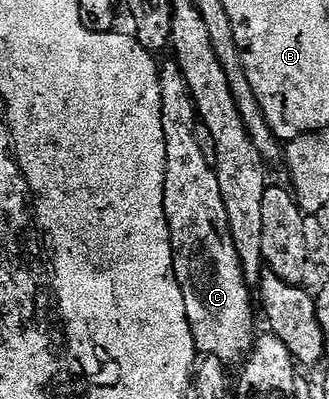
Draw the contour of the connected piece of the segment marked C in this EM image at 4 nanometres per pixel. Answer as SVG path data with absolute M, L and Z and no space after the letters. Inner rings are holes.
M175 62L162 63L159 71L161 113L167 146L165 213L173 243L173 273L183 290L183 302L187 306L187 318L191 334L197 343L198 353L214 356L226 362L237 359L240 361L255 347L255 335L253 336L255 296L254 293L253 296L249 293L252 292L251 285L245 281L245 271L239 262L239 250L235 250L235 242L231 238L231 226L227 222L227 206L223 206L223 194L219 194L217 169L203 154L203 150L199 150L199 142L195 142L195 126L199 123L199 117L197 108L193 105L193 97L189 94L187 78L183 78L183 70Z

